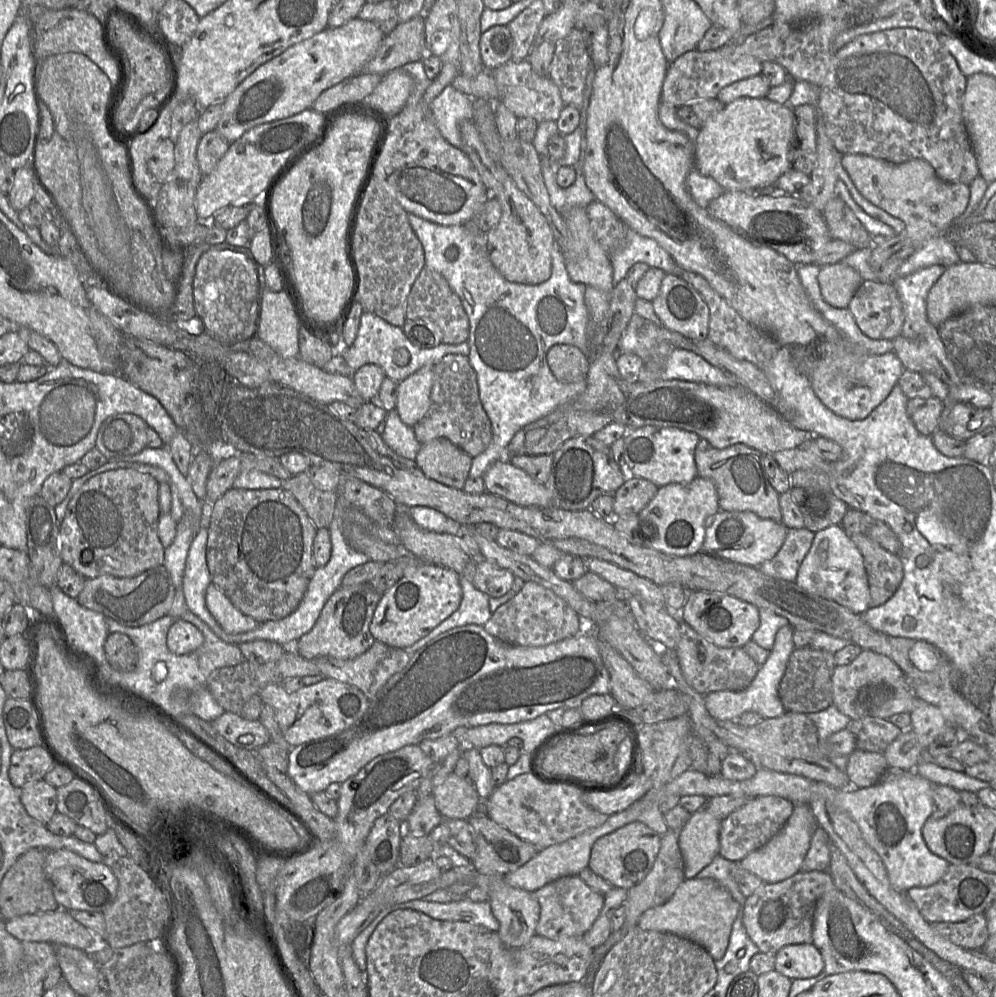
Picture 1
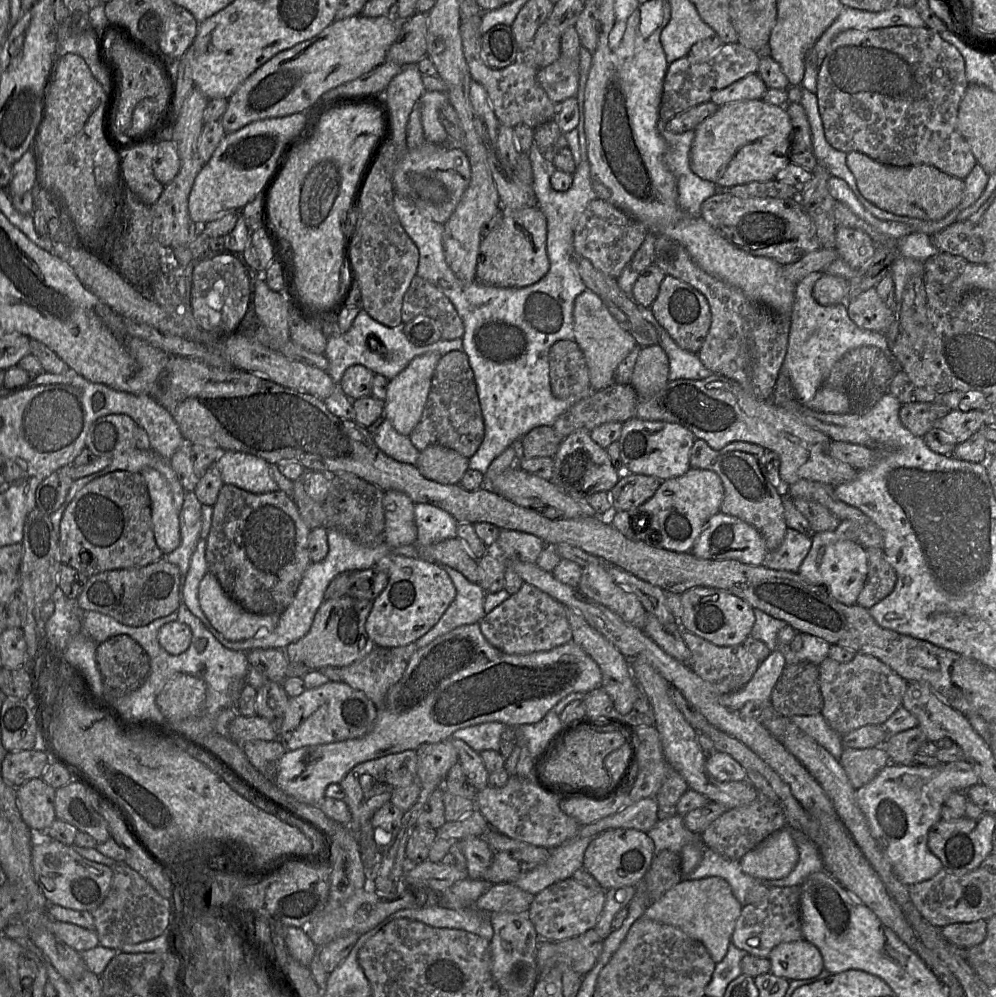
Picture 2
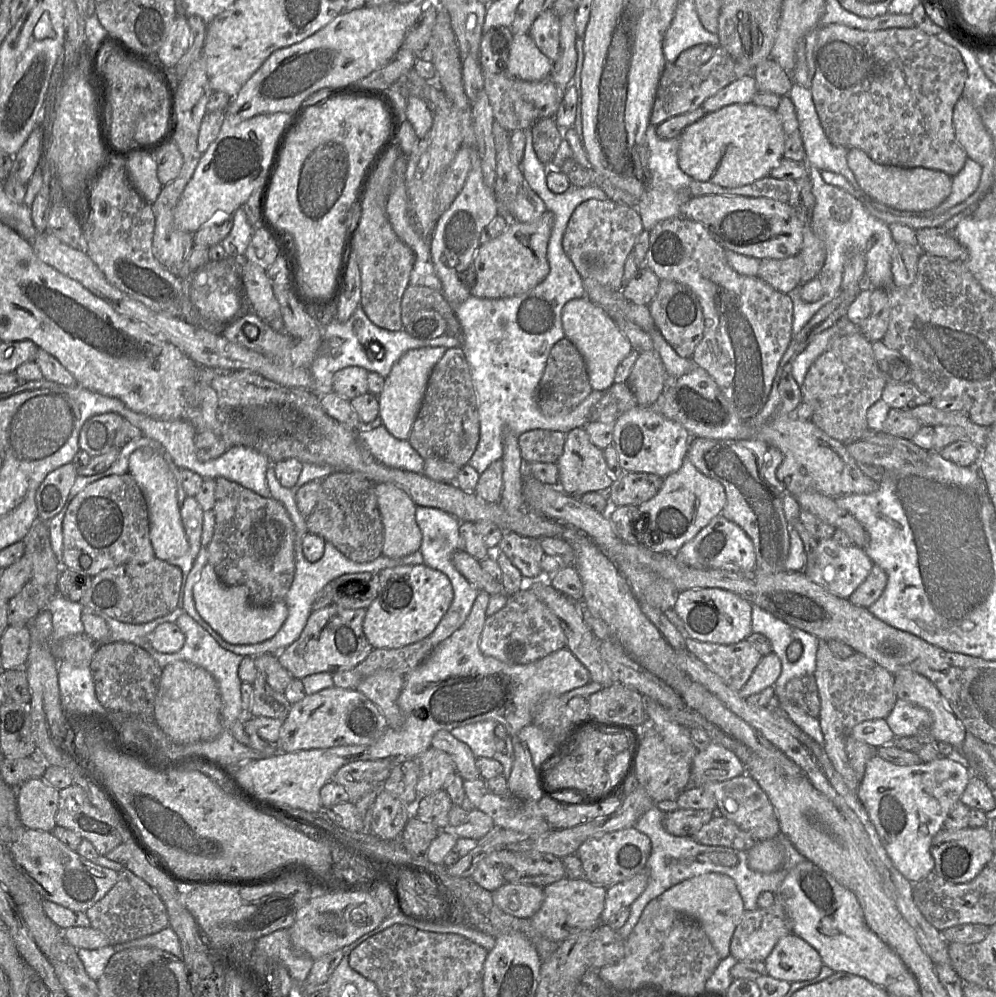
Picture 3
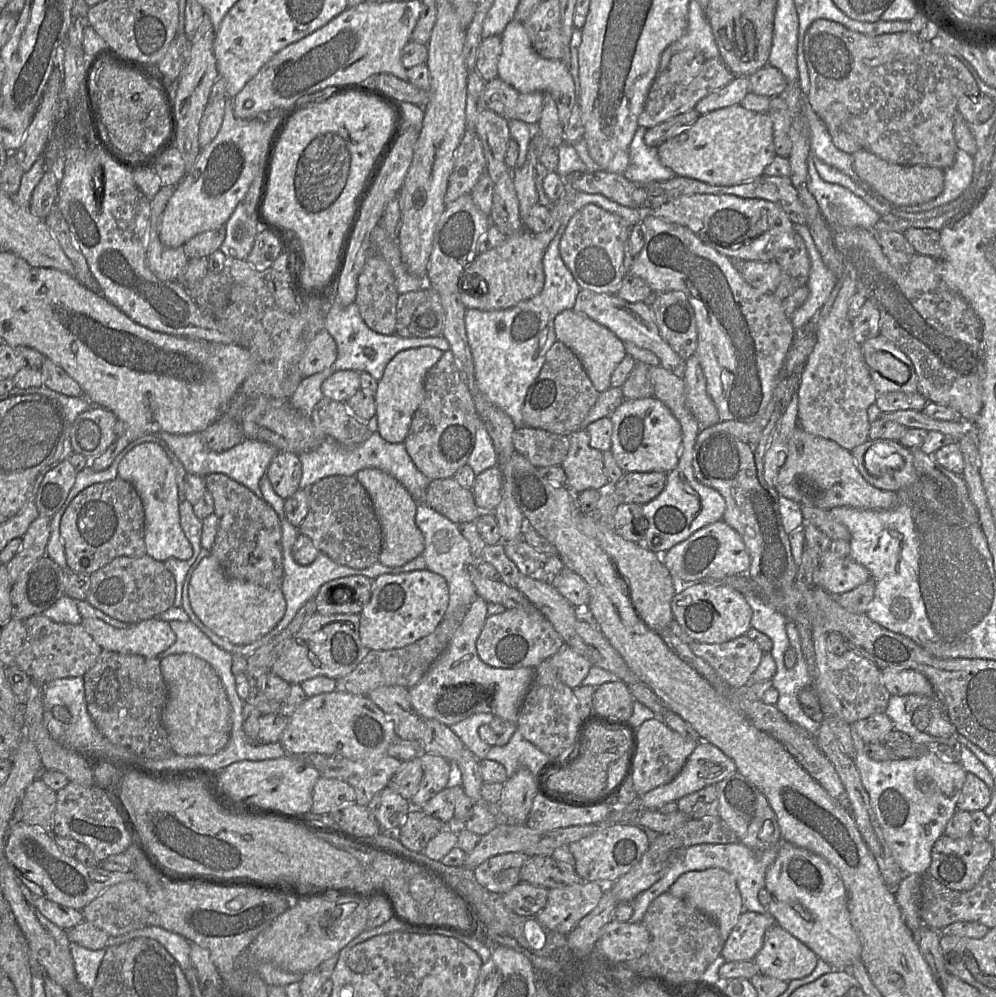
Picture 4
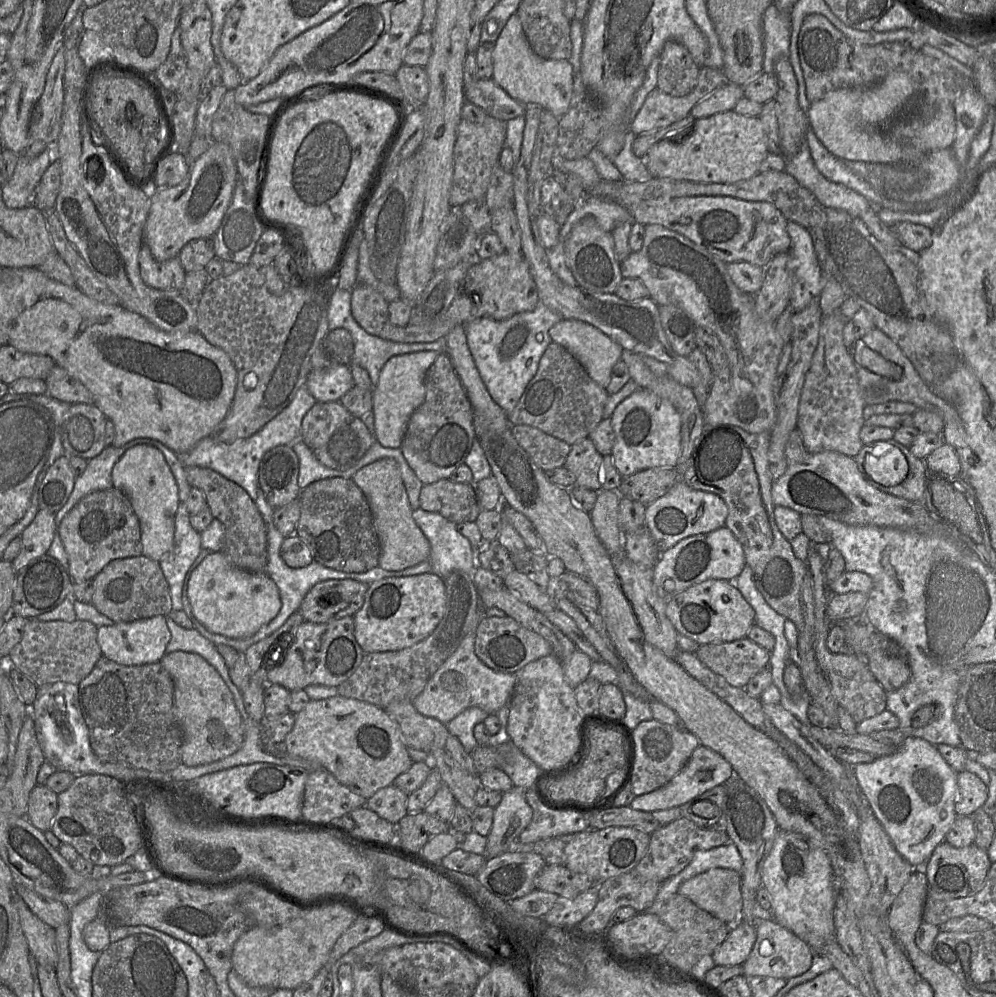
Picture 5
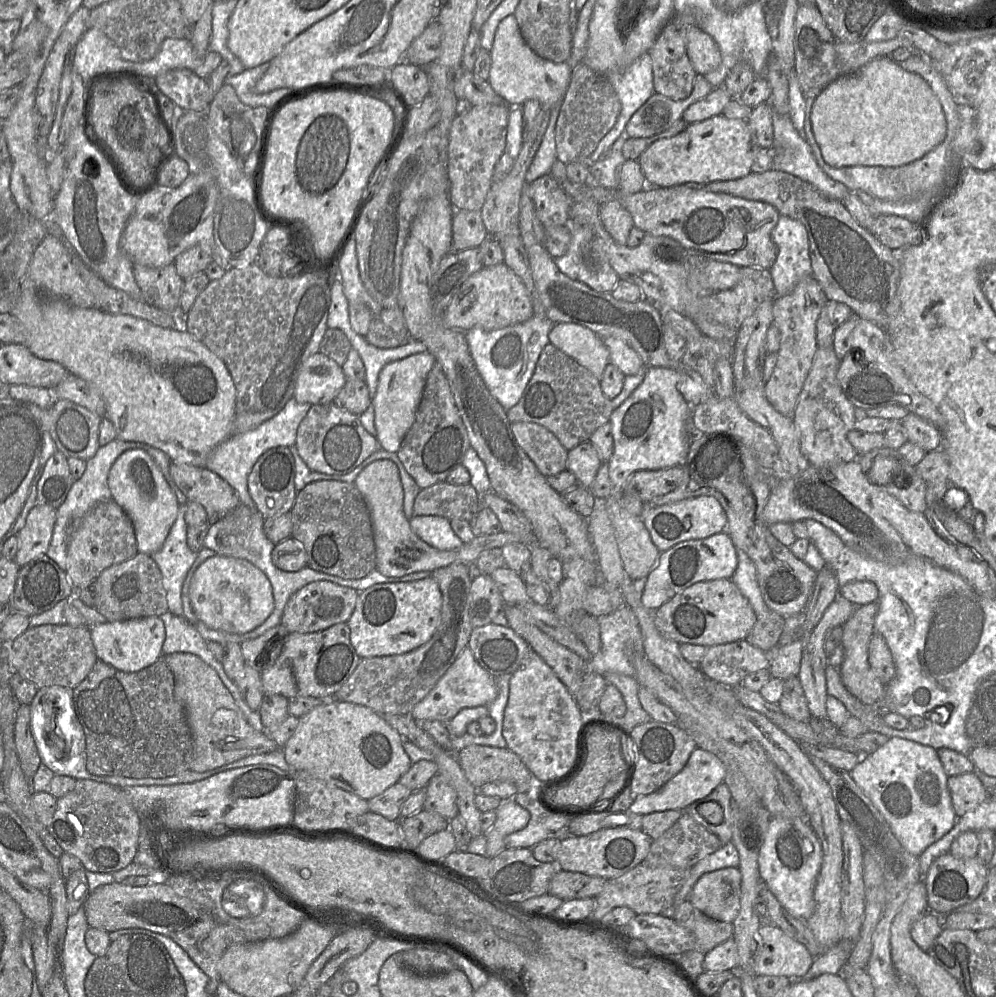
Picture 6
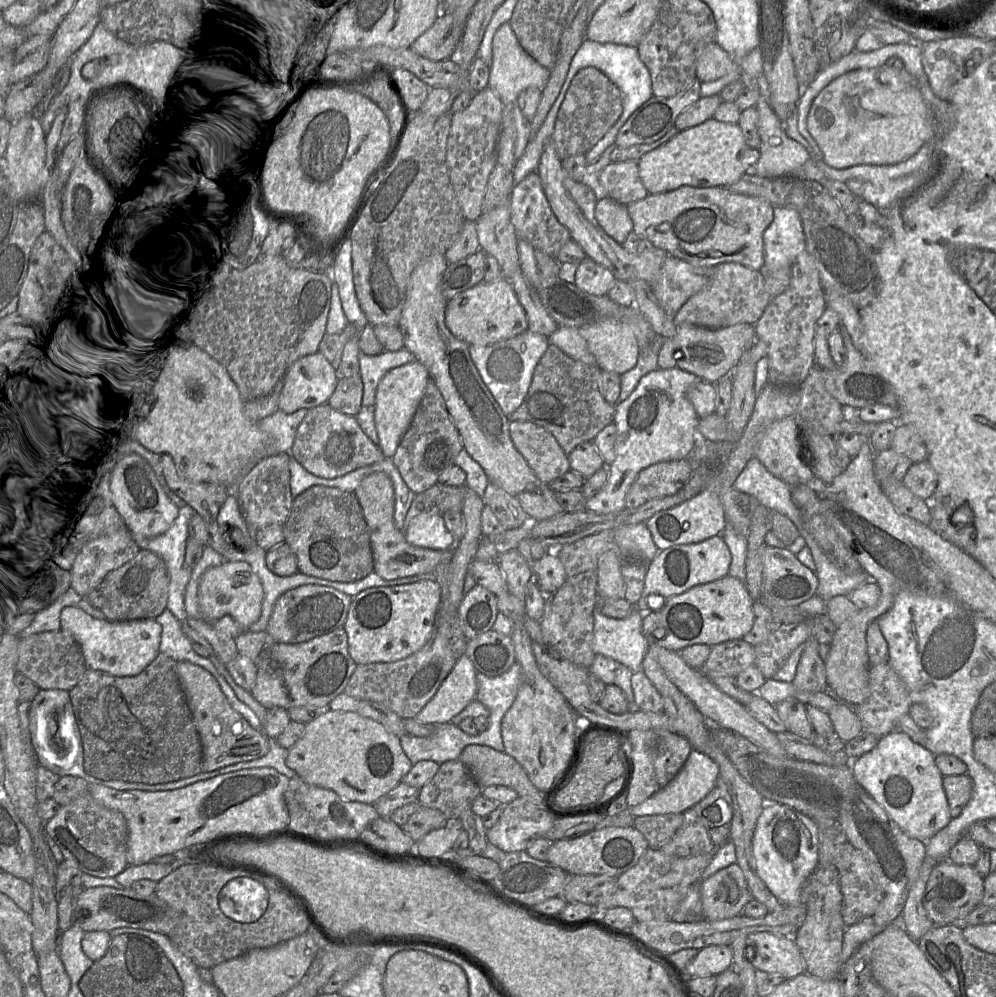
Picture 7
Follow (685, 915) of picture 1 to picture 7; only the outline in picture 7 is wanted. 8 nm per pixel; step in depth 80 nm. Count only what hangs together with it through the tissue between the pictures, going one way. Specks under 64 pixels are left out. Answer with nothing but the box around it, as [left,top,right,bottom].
[700,862,753,920]

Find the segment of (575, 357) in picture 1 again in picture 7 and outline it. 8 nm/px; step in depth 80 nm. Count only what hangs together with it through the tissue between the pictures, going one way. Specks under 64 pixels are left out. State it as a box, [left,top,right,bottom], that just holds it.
[510,345,615,455]

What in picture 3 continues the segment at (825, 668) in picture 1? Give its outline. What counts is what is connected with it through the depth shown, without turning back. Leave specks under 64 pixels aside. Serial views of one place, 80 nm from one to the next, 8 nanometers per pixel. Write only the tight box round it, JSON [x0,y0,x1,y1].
[785,675,821,718]

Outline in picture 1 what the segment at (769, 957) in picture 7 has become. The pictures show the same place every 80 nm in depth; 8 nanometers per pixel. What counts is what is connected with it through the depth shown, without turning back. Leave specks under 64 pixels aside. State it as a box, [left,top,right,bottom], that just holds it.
[775,943,824,980]

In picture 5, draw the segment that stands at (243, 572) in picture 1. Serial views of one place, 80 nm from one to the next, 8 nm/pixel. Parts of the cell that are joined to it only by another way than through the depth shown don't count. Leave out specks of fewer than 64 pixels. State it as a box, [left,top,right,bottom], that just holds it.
[186,467,267,573]

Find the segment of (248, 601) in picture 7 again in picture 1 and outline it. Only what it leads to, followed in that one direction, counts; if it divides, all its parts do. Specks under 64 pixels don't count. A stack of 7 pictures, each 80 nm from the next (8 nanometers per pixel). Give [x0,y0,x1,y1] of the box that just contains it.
[205,583,262,634]

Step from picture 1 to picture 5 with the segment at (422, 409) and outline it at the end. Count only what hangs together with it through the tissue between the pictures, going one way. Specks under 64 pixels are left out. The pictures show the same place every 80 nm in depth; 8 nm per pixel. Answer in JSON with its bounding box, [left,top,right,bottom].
[373,351,439,448]

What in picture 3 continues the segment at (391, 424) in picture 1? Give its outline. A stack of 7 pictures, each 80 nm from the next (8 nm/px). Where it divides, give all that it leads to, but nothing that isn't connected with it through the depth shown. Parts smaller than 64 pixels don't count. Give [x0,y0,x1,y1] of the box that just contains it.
[358,425,424,474]

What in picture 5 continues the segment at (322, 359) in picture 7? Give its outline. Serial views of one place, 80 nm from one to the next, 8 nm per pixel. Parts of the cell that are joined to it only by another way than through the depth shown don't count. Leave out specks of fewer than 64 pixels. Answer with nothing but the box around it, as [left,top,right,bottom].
[305,362,355,402]

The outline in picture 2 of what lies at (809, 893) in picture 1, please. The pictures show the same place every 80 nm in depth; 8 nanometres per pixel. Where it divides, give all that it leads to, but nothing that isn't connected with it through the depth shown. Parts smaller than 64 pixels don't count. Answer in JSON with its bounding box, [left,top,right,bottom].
[731,885,803,958]

